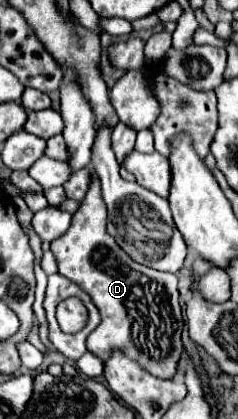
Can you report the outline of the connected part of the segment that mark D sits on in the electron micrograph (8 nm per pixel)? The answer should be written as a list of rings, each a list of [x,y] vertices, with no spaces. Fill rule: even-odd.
[[[95,175],[85,199],[73,213],[69,229],[51,243],[59,273],[83,287],[101,313],[101,323],[87,337],[87,351],[99,355],[103,363],[107,363],[111,351],[127,351],[151,375],[173,379],[183,353],[177,275],[135,263],[107,233],[105,219],[107,211],[101,199],[99,177]]]

